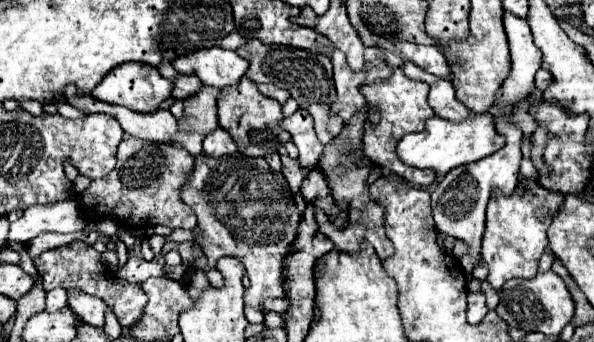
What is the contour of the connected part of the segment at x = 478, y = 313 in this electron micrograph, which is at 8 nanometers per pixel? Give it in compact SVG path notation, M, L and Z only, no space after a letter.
M468 294L468 324L480 324L484 320L484 316L488 314L488 306L486 306L486 298L484 294Z

